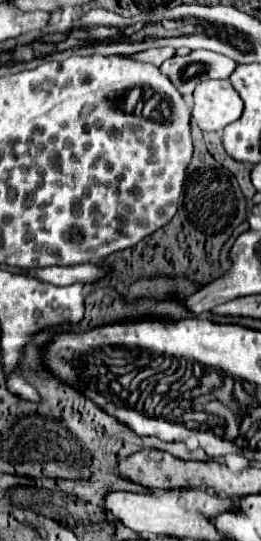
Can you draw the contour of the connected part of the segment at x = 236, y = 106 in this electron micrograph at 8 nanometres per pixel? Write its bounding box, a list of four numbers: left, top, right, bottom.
[193,80,243,132]

